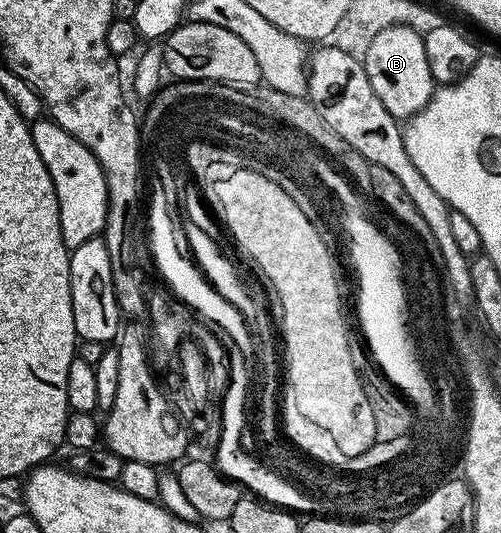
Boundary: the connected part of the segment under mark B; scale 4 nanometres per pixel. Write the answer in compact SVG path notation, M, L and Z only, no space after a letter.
M390 24L372 38L365 67L372 89L388 114L399 122L409 121L410 117L415 116L436 91L432 70L428 70L424 36L406 24Z

